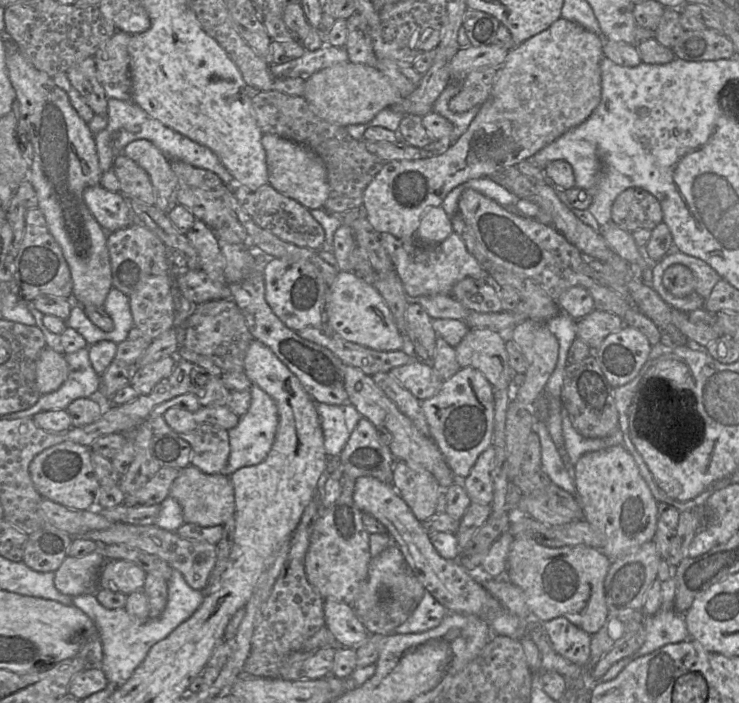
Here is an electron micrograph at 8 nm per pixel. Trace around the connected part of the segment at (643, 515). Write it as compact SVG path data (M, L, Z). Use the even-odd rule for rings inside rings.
M623 445L588 452L573 465L576 498L584 518L602 537L602 551L611 559L629 554L655 539L658 502Z

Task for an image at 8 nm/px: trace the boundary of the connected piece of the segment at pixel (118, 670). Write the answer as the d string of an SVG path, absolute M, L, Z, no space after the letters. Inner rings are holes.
M176 570L167 579L168 600L162 614L156 619L140 623L132 618L125 608L107 609L95 597L95 594L80 595L72 598L73 606L84 612L95 624L103 647L100 668L109 684L117 687L124 684L143 662L149 650L157 642L169 636L180 624L188 620L201 606L204 600L202 591L191 588Z

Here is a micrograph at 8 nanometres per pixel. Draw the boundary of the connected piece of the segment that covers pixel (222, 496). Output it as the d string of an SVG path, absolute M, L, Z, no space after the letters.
M194 466L180 469L172 484L170 496L182 509L184 522L201 527L223 526L234 518L235 497L232 482L223 474L206 474Z

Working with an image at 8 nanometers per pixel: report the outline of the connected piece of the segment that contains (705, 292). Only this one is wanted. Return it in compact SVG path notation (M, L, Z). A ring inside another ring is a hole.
M672 250L668 255L675 264L684 265L691 270L695 281L694 293L707 300L716 283L721 280L721 276L709 264L697 257L681 254L677 250Z

